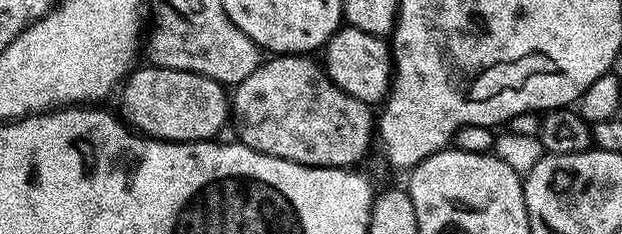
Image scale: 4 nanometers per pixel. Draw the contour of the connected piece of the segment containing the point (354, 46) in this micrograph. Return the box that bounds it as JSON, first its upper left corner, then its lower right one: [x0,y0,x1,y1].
[322,27,394,106]

